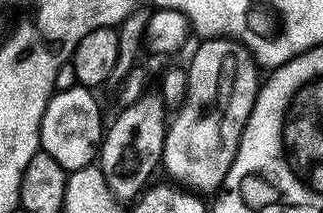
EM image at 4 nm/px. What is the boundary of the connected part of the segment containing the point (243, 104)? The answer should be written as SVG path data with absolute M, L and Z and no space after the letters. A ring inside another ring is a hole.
M208 37L186 63L188 72L188 88L184 94L184 102L180 104L176 115L171 116L164 132L164 151L162 167L179 181L196 193L215 192L223 187L224 178L236 156L240 138L244 132L246 121L254 109L256 93L260 90L261 76L256 76L258 64L251 51L243 43L231 37Z

